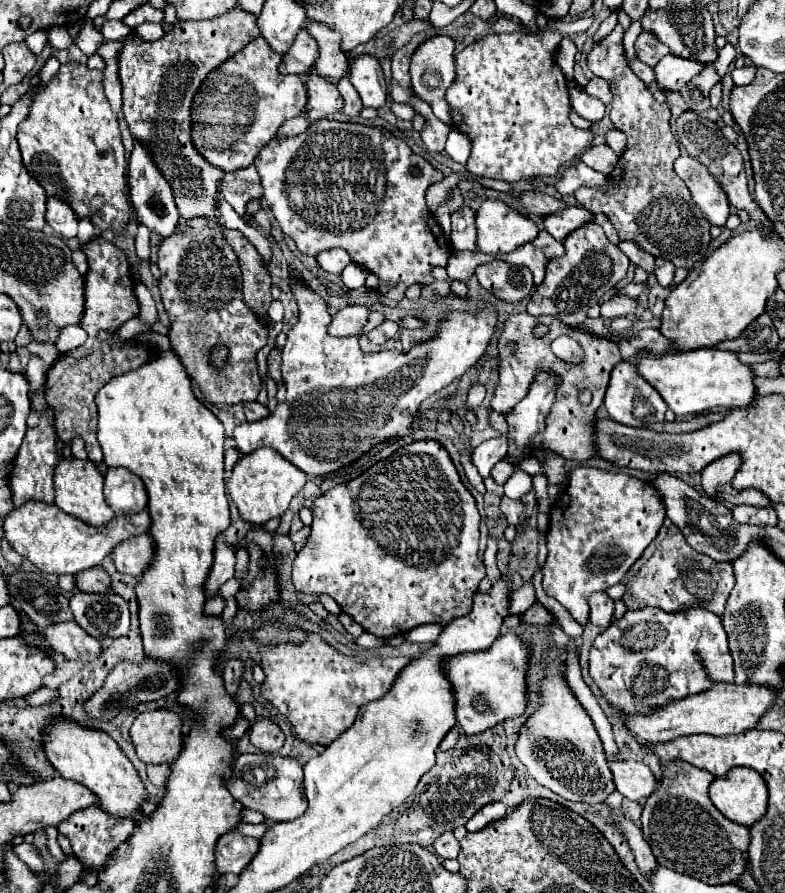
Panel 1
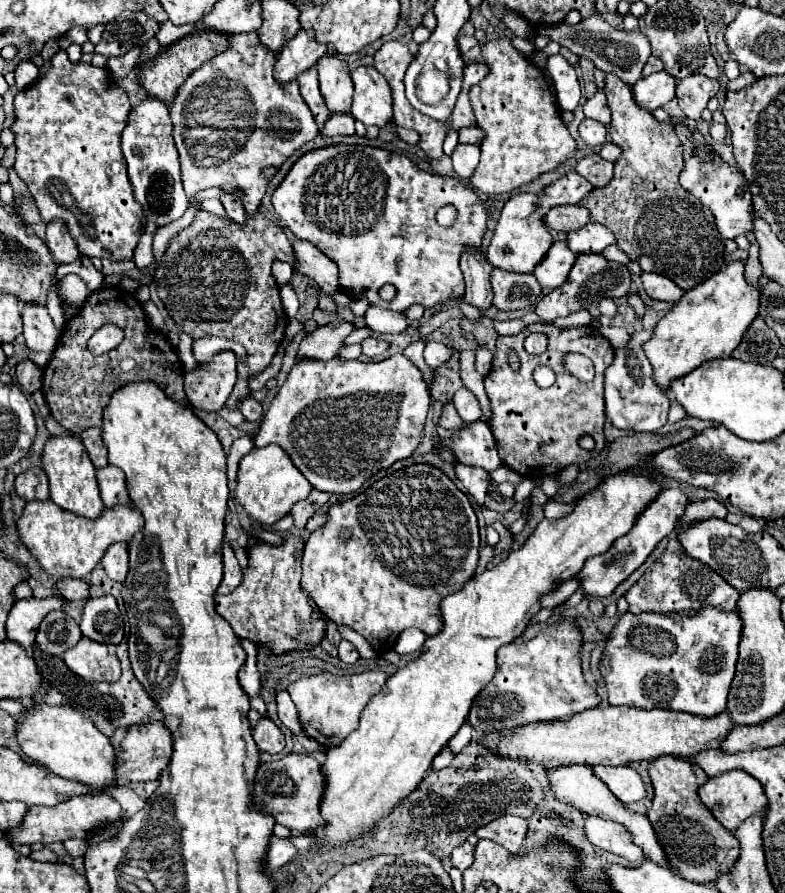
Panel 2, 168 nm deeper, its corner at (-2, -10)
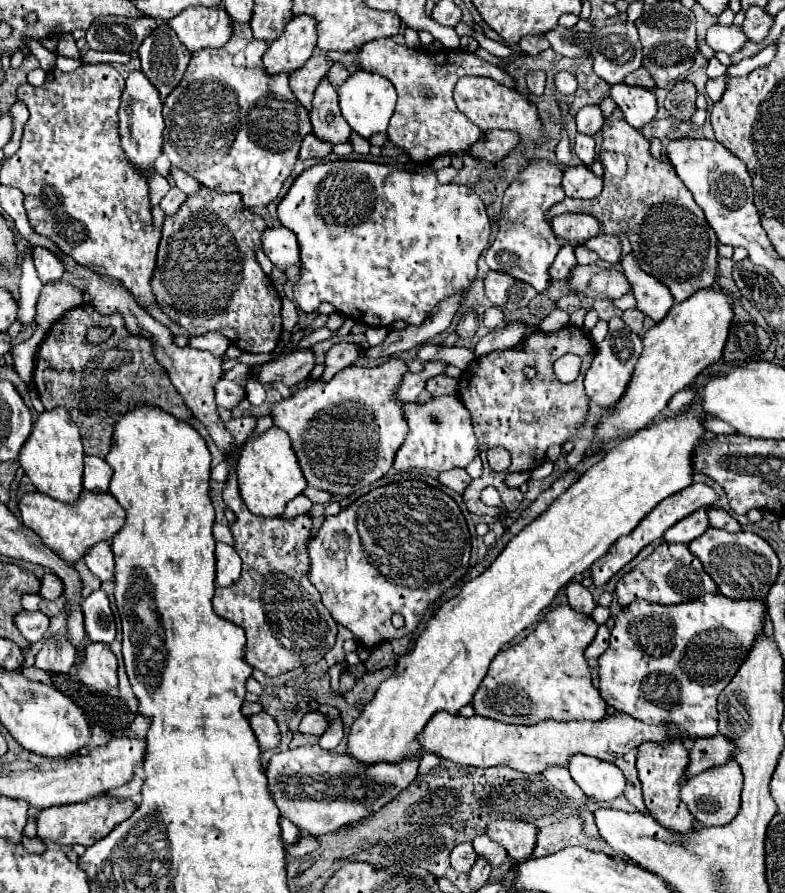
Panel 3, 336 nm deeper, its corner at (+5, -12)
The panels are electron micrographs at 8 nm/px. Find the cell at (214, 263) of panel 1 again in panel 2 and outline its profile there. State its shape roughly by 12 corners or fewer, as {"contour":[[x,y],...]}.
{"contour":[[198,211],[154,273],[194,339],[246,347],[226,407],[286,333],[274,261],[290,241],[260,211]]}

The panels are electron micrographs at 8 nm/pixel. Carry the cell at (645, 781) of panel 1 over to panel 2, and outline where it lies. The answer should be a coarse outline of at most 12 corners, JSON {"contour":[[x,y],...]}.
{"contour":[[594,765],[592,773],[622,801],[646,797],[640,775],[624,767]]}

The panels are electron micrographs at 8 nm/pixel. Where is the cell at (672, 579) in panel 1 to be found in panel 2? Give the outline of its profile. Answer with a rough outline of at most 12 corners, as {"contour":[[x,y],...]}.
{"contour":[[678,539],[624,597],[628,611],[734,609],[740,593]]}

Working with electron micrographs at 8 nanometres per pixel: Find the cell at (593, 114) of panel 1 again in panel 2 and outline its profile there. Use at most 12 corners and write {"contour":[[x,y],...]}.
{"contour":[[584,119],[580,137],[586,145],[606,143],[606,127],[598,121]]}

